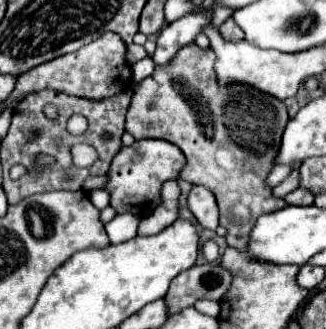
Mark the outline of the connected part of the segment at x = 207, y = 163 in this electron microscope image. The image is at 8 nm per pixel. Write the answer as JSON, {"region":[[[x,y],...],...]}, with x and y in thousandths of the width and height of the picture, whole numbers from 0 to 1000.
{"region":[[[607,137],[558,143],[558,155],[546,155],[528,191],[515,191],[509,204],[479,204],[472,222],[423,258],[387,350],[387,398],[411,410],[411,422],[503,422],[546,441],[571,471],[571,502],[552,520],[552,544],[589,562],[626,562],[656,587],[663,617],[675,629],[675,684],[699,702],[699,745],[748,757],[761,739],[761,708],[779,690],[785,666],[810,647],[834,647],[877,629],[871,605],[834,599],[834,581],[828,568],[816,568],[810,544],[834,514],[834,483],[853,465],[883,343],[865,307],[773,264],[706,258],[675,271],[650,198],[656,155],[626,155]]]}

